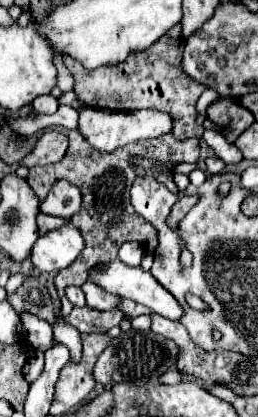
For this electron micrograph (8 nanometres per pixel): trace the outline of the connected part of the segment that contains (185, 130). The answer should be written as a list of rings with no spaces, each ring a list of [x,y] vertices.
[[[162,37],[146,51],[130,55],[130,59],[122,63],[122,67],[102,67],[90,73],[82,71],[82,67],[78,67],[78,63],[74,63],[72,59],[66,59],[64,65],[74,75],[74,91],[82,105],[110,111],[138,111],[138,109],[164,111],[172,117],[172,135],[178,141],[190,137],[200,139],[204,127],[196,123],[196,101],[206,87],[198,87],[198,83],[190,83],[190,79],[182,75],[180,65],[182,43],[184,39]]]

